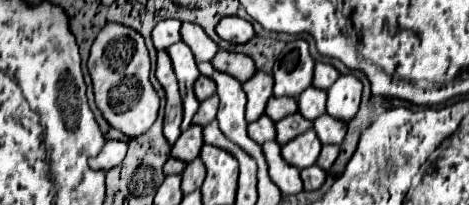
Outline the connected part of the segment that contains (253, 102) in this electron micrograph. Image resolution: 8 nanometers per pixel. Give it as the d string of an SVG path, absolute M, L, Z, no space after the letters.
M257 71L249 81L243 83L243 91L247 95L247 113L245 113L245 119L249 123L257 121L263 115L269 97L273 95L273 75Z

